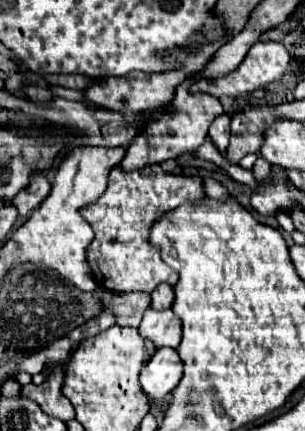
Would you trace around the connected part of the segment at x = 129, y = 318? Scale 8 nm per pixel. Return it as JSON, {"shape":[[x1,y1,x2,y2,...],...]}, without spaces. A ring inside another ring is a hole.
{"shape":[[96,288,94,294,98,298,104,296,104,300,108,300,108,304,112,304,112,312,116,312,120,326,138,328,144,312,150,308,150,294,144,294,144,292,112,294,112,292,104,292,102,288]]}

